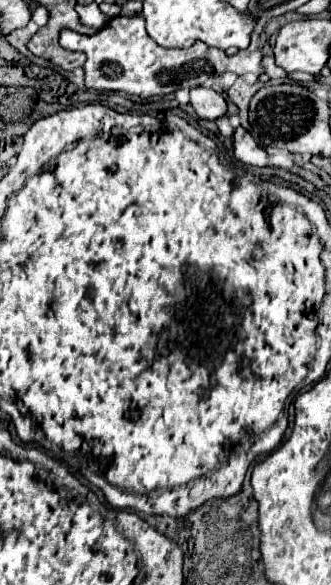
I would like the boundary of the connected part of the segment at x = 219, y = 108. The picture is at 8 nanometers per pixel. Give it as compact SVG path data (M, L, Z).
M205 86L191 88L191 106L197 112L197 116L205 120L217 120L227 112L227 104L223 96L219 96L215 90L209 90Z

